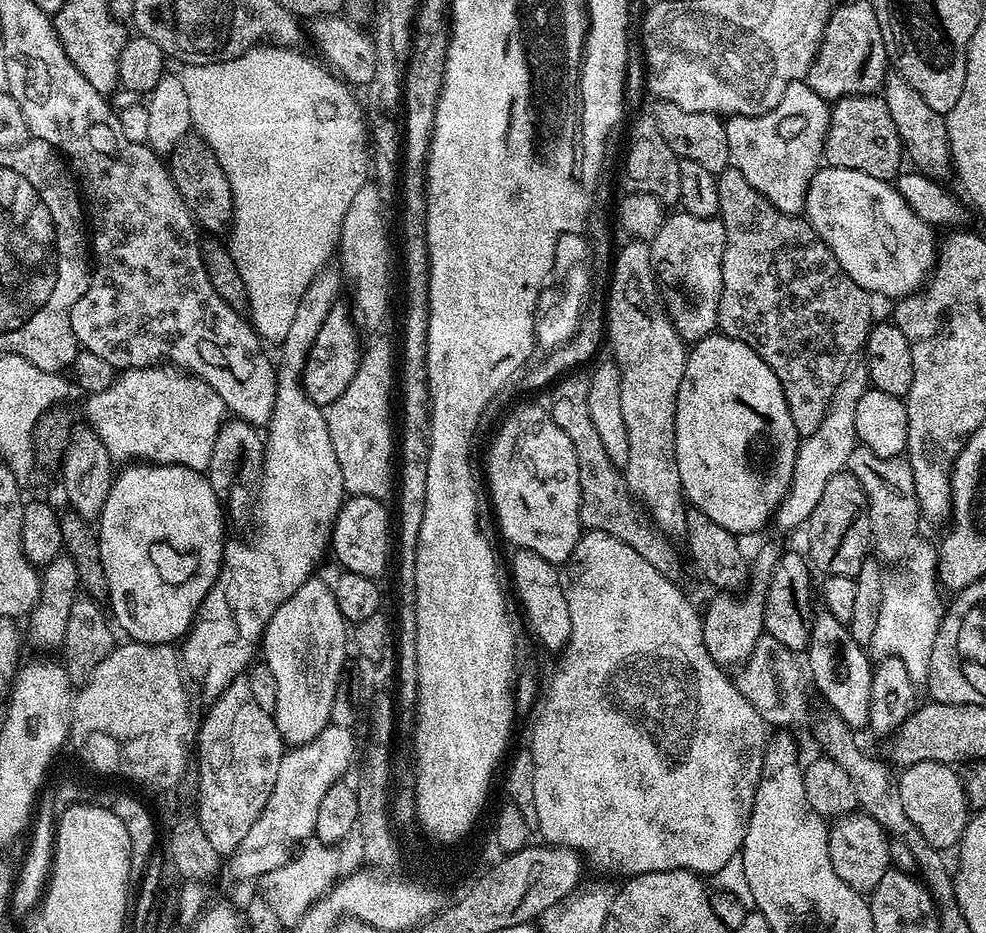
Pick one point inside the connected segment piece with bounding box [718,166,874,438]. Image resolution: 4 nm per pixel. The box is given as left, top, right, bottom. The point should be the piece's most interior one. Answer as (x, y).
(784, 294)

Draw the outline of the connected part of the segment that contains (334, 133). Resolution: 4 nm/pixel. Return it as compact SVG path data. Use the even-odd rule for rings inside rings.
M271 42L263 46L253 46L241 56L234 57L233 60L223 60L213 64L189 64L183 71L179 73L179 77L182 86L186 86L186 98L190 100L192 132L199 136L207 148L212 151L214 158L218 160L218 166L222 168L222 174L226 176L226 182L230 184L232 195L230 251L237 264L237 270L242 276L242 282L245 283L248 295L247 315L261 341L283 342L290 330L290 324L294 322L294 310L298 310L298 302L302 294L306 294L306 286L310 286L310 282L323 268L329 267L331 260L328 259L331 256L333 259L337 251L342 222L346 218L346 210L350 210L350 202L353 201L354 194L362 189L364 184L369 183L370 151L365 109L360 100L358 102L352 97L353 89L347 83L337 79L323 63L315 64L310 57L303 56L300 50L281 48Z

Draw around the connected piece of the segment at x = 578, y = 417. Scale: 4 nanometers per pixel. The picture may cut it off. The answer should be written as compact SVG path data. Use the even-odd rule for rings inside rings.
M568 374L557 379L552 392L550 411L553 422L574 442L574 450L578 454L580 467L580 483L582 487L582 503L580 504L580 522L585 529L594 532L605 532L622 542L626 546L634 546L658 574L668 580L676 580L680 572L680 556L671 539L659 531L651 519L646 515L635 496L628 491L628 483L624 480L624 473L617 464L606 454L602 447L602 440L594 430L594 422L590 418L590 382L588 376ZM593 484L596 488L590 488Z

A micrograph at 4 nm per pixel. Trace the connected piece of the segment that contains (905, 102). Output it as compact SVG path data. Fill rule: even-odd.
M890 72L884 79L882 95L887 110L898 129L899 138L905 153L915 164L915 169L933 178L942 178L951 171L951 152L949 150L948 124L945 115L931 109L922 96L910 86L897 72Z

